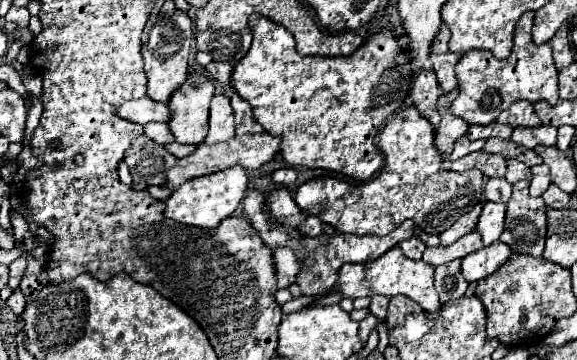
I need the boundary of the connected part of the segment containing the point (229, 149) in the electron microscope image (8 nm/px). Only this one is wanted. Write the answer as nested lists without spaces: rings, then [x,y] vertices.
[[[261,133],[261,135],[235,135],[225,143],[217,143],[217,145],[201,145],[197,147],[191,155],[179,159],[175,163],[175,167],[171,167],[165,173],[165,185],[169,191],[175,191],[177,185],[183,185],[185,181],[193,179],[193,177],[203,177],[203,175],[211,175],[235,165],[241,165],[245,169],[259,169],[263,163],[267,163],[277,151],[279,151],[279,137],[273,137],[269,133]]]

